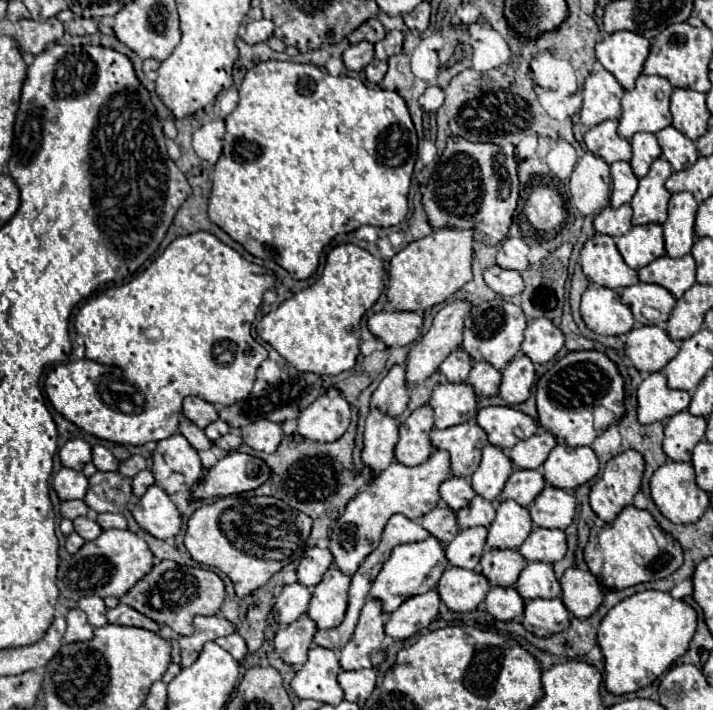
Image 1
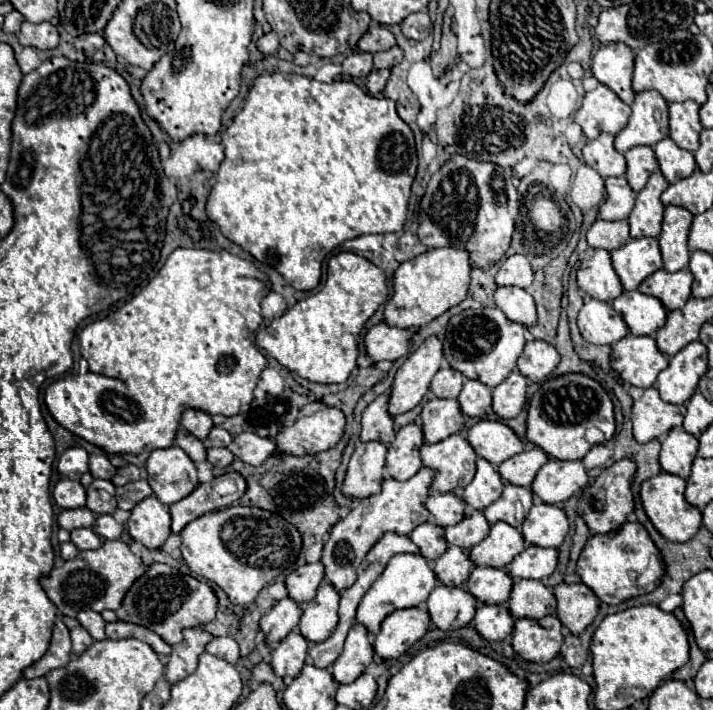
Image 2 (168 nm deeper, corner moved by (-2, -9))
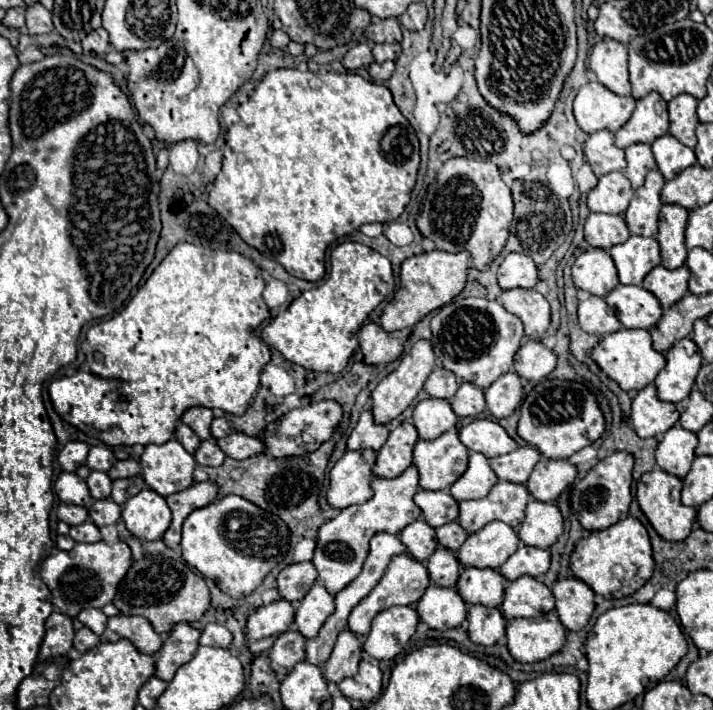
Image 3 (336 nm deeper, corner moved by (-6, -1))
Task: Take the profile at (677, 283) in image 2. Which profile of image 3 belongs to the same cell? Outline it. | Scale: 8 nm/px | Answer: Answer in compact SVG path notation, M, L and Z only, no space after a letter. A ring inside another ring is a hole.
M658 265L644 277L642 285L658 297L662 309L668 309L672 307L672 303L678 303L688 293L688 281L690 271L686 265L678 269L666 269Z

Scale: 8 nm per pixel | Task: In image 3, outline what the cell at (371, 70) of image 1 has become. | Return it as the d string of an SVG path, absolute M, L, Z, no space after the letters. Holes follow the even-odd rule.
M374 61L374 63L370 65L370 69L368 69L370 77L376 79L376 81L386 81L386 79L390 79L392 71L394 71L394 61L384 61L384 63L376 63L376 61Z

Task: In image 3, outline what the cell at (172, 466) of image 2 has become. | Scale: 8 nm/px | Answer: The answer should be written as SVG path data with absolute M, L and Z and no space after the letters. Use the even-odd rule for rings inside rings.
M170 439L162 445L146 445L144 453L142 453L142 459L140 459L140 465L142 465L142 477L148 483L148 487L154 489L162 497L184 491L194 483L192 473L194 473L196 461L176 439Z

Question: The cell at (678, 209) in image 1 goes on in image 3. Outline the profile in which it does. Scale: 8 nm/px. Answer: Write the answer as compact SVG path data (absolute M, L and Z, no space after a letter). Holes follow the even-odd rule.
M662 205L660 211L660 257L662 265L668 269L678 269L686 263L686 243L684 231L688 225L688 211L680 205Z

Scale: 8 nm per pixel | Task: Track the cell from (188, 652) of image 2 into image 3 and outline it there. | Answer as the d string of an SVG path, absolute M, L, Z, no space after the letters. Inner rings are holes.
M178 623L170 631L170 635L164 639L162 649L154 655L156 657L154 675L162 681L172 681L176 671L194 657L200 635L202 635L202 631L192 627L190 623Z

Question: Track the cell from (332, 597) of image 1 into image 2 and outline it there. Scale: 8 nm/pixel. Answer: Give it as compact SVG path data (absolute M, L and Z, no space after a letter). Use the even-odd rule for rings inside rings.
M322 581L316 597L306 605L298 623L298 629L306 641L320 643L328 639L338 623L338 601L338 591L328 581Z

